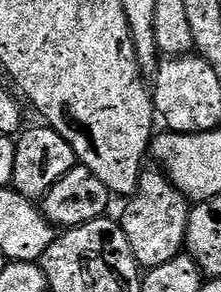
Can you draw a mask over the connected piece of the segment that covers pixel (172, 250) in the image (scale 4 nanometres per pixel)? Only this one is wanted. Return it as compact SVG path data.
M143 169L138 177L138 186L129 195L126 211L120 217L124 236L128 236L128 245L132 247L132 256L136 256L139 267L151 270L160 264L168 264L177 254L183 253L188 232L188 220L192 203L178 191L161 169Z

